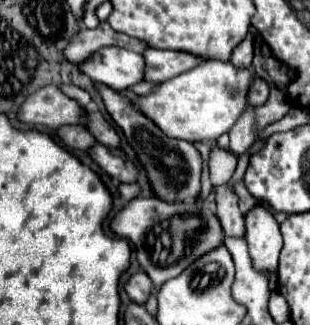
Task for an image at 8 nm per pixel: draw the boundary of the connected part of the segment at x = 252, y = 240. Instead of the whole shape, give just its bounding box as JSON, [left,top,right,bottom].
[246,205,282,273]

